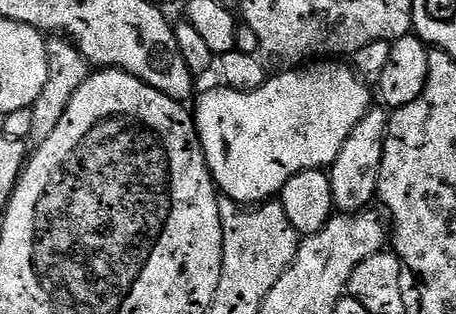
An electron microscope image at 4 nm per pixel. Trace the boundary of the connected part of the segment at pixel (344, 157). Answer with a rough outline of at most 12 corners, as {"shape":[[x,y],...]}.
{"shape":[[369,109],[327,173],[333,204],[377,198],[389,114]]}

